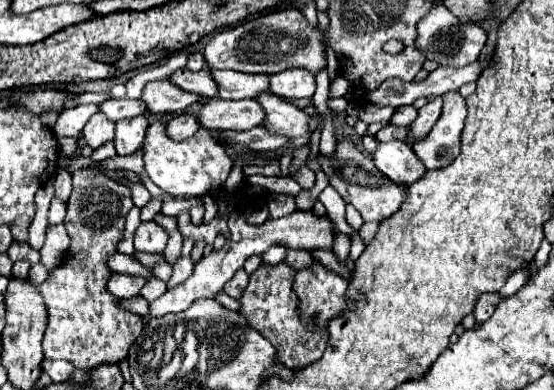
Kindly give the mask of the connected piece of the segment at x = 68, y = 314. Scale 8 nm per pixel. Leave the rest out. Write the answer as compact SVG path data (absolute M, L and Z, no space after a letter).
M77 169L71 175L73 175L73 193L67 201L67 215L65 215L65 227L69 231L71 245L67 249L63 263L51 271L49 279L43 285L39 285L39 291L49 311L49 323L43 337L43 353L47 359L65 359L73 363L75 369L91 371L105 363L121 363L127 357L129 347L143 329L143 319L135 313L121 309L117 305L119 299L115 299L105 287L107 279L111 277L111 271L107 267L107 257L115 253L115 247L123 237L125 217L133 207L133 201L131 201L131 191L125 185L105 177L103 173L95 173L93 169Z

